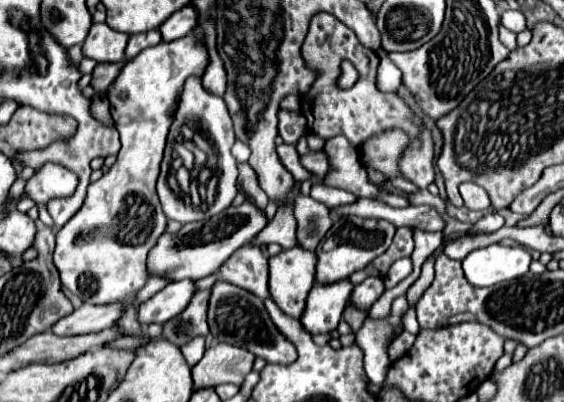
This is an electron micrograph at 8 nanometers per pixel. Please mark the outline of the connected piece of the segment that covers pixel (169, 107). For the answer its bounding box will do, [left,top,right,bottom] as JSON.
[54,35,208,305]

